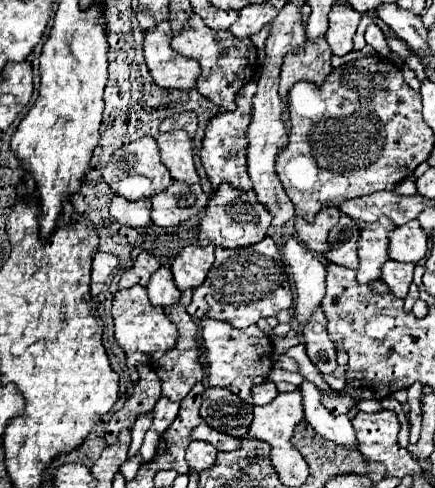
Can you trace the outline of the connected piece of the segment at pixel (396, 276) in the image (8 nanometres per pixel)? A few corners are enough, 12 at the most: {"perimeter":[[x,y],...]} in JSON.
{"perimeter":[[387,260],[381,280],[397,298],[405,298],[415,264]]}

